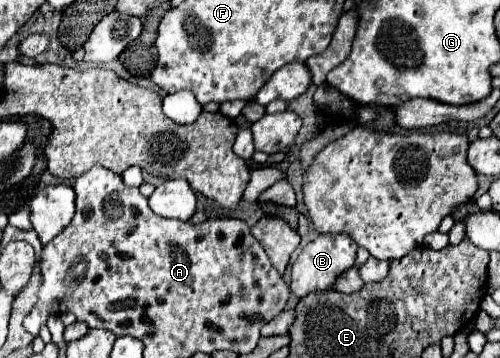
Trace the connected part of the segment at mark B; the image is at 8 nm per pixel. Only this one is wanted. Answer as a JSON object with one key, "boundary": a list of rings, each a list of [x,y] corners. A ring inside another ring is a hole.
{"boundary":[[[320,234],[316,240],[304,246],[298,260],[292,268],[292,292],[300,298],[318,292],[318,290],[330,290],[338,276],[354,266],[356,260],[356,248],[354,240],[348,234]]]}

